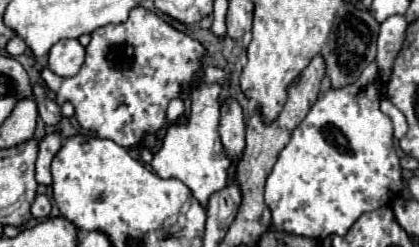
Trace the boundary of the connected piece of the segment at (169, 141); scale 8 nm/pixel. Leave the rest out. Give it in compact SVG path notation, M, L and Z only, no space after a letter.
M218 83L196 85L190 93L192 109L188 122L168 128L160 151L154 153L154 159L150 163L152 169L158 173L158 177L182 181L192 191L192 197L196 197L196 201L200 201L204 209L208 207L208 197L226 187L228 167L230 167L230 161L224 153L218 133L220 95L222 95L222 87Z

